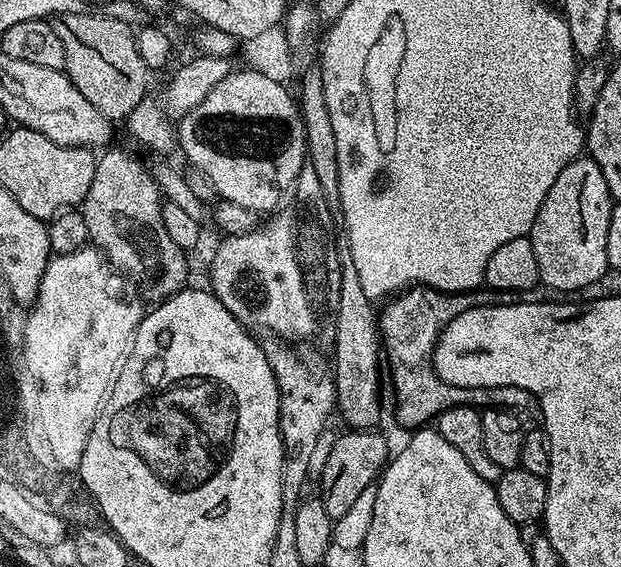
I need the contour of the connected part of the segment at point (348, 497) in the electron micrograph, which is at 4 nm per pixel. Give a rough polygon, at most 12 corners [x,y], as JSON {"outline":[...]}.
{"outline":[[345,430],[325,456],[319,498],[334,521],[390,459],[377,430]]}

